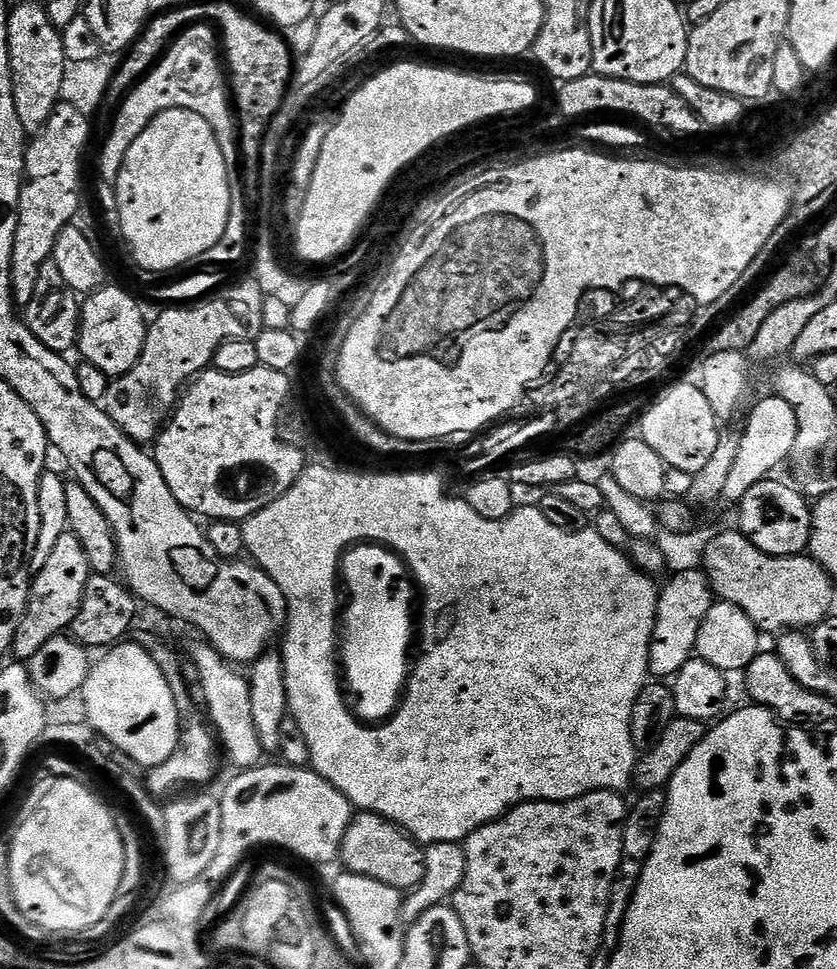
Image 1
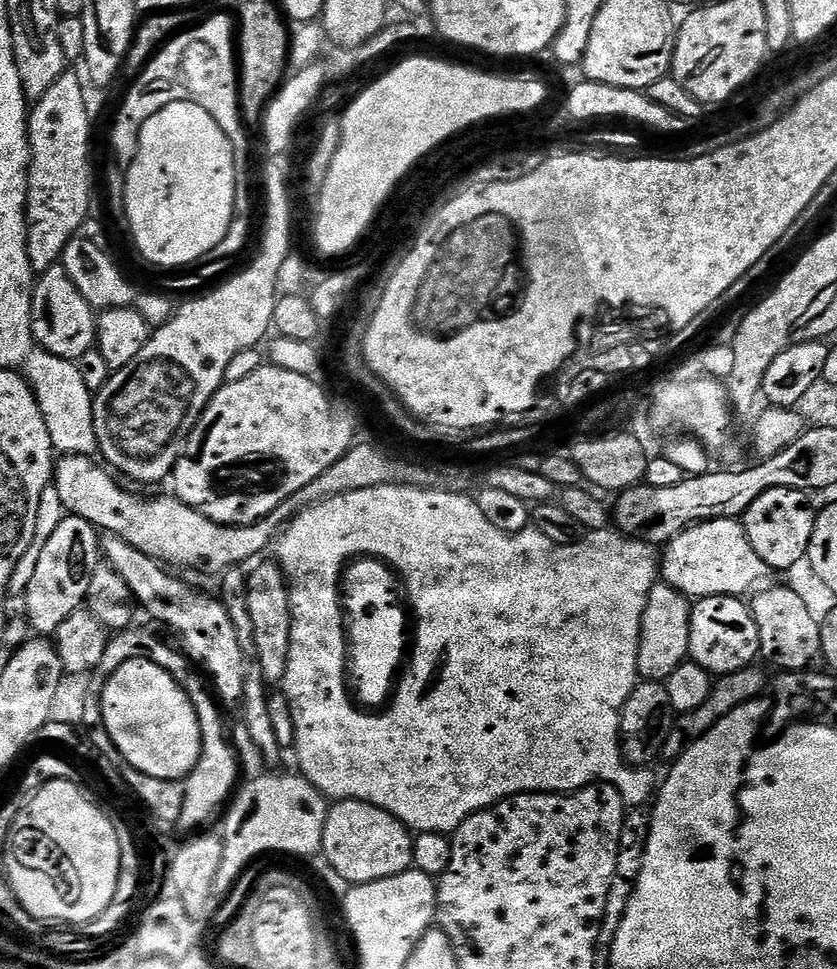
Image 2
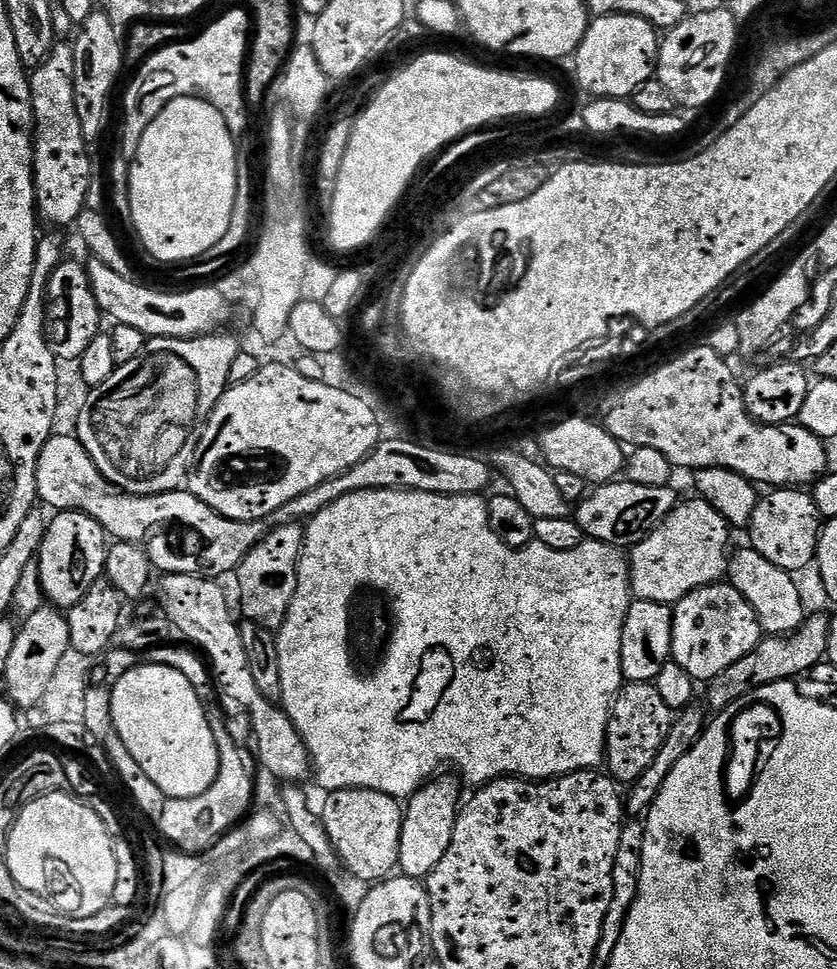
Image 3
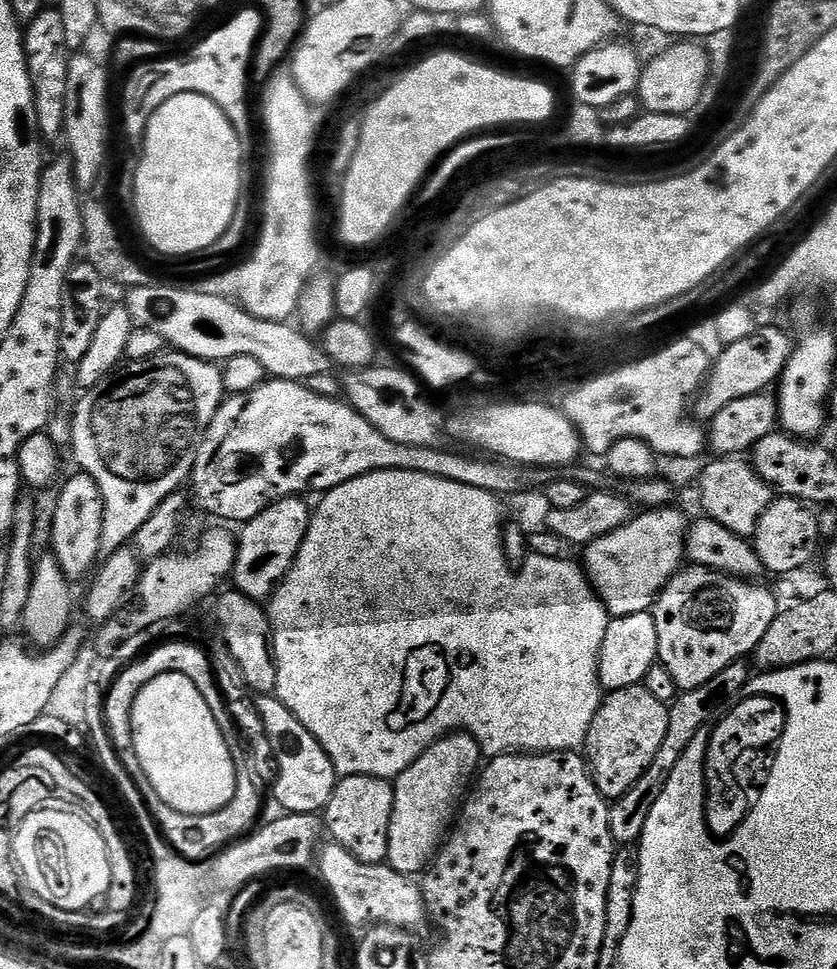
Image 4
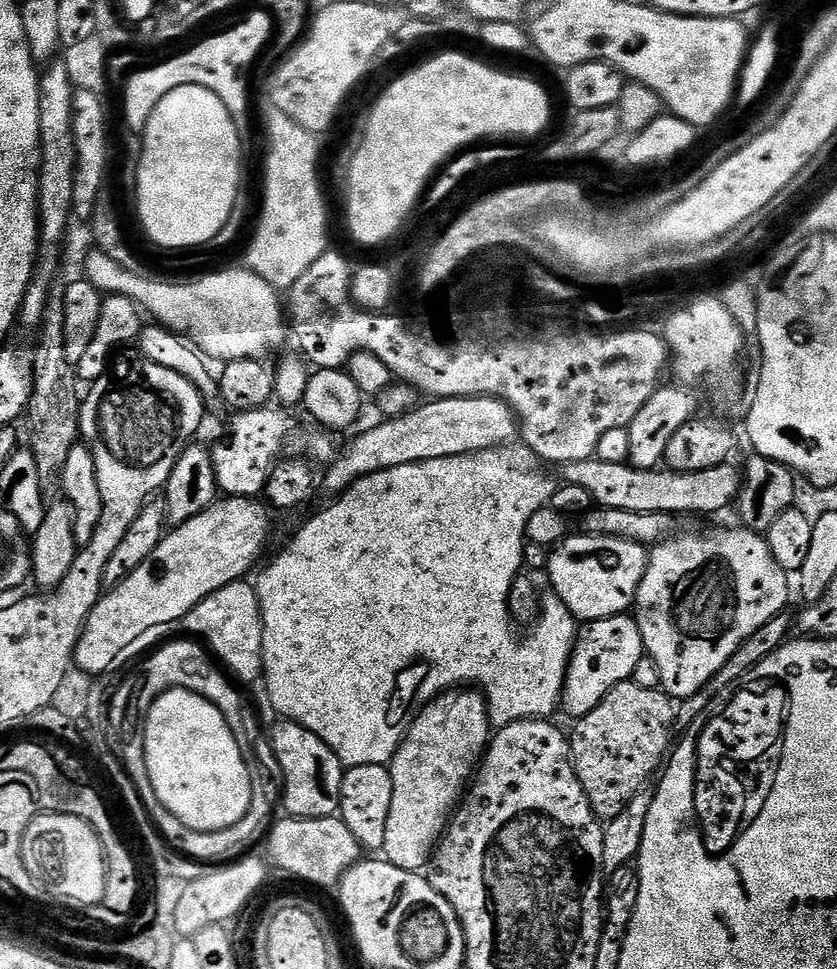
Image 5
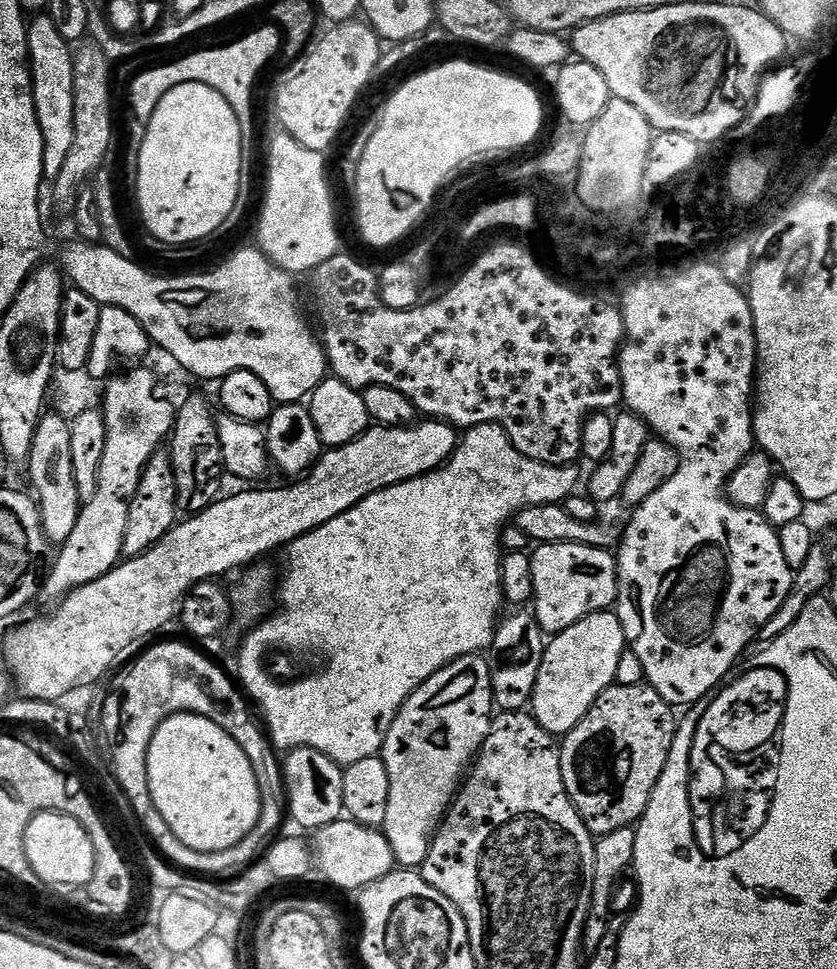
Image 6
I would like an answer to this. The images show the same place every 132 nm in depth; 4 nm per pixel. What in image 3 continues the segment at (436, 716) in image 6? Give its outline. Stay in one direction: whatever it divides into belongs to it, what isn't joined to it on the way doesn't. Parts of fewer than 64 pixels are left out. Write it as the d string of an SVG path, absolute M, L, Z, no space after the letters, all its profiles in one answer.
M437 775L423 784L414 795L408 797L402 822L399 871L412 879L426 878L442 862L442 854L450 850L450 838L454 838L454 826L462 807L462 784L455 775Z

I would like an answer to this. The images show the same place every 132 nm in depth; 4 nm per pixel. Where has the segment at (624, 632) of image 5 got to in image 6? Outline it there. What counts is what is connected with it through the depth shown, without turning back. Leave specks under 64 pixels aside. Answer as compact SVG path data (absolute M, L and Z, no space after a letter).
M612 610L590 614L574 622L574 626L555 633L547 641L542 666L538 670L538 682L534 686L530 705L531 715L535 716L536 721L553 736L557 738L567 736L570 730L574 730L574 726L578 726L578 722L582 722L582 718L592 709L596 699L616 683L618 658L622 658L624 651L626 651L626 641L622 622Z

